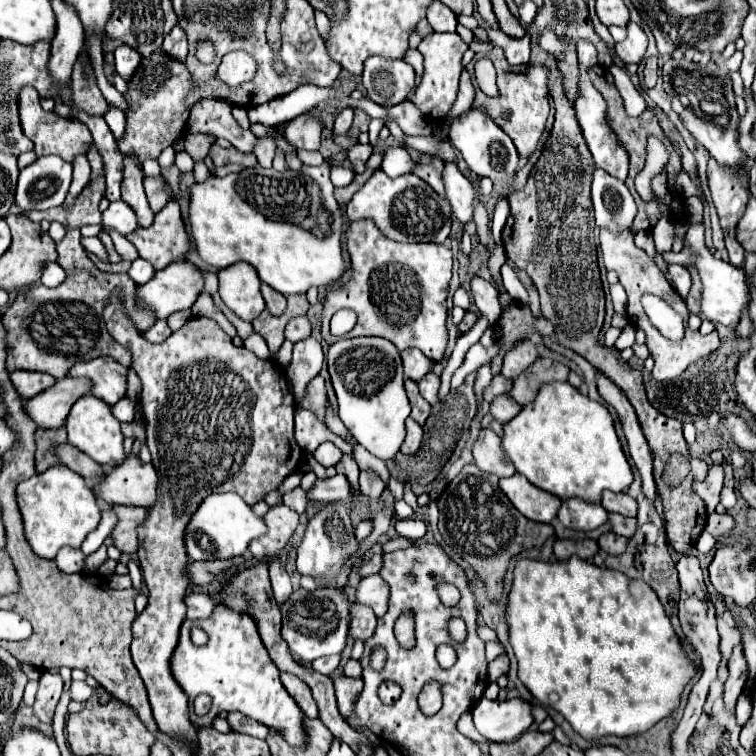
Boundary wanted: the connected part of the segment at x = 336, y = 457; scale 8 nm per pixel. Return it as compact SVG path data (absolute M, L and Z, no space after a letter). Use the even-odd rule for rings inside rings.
M323 442L315 452L313 452L313 458L323 464L323 466L335 466L339 464L343 452L333 444L333 442Z

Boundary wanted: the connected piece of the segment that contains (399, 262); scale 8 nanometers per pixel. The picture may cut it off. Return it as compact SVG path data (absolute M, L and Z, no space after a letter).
M351 222L349 230L347 230L347 248L349 248L349 256L351 256L351 264L353 264L353 276L351 276L351 282L347 282L345 286L337 288L337 290L331 290L327 294L327 300L325 300L325 308L323 308L323 322L321 322L321 334L323 334L323 340L327 344L333 344L337 342L335 336L329 336L329 320L331 316L341 310L341 308L351 308L355 314L357 314L357 320L359 320L359 310L365 306L367 312L371 310L371 314L361 314L361 330L359 330L359 336L381 336L381 338L387 338L391 340L399 350L405 350L405 348L419 348L429 360L437 362L443 358L443 352L447 348L447 308L445 308L445 300L447 300L447 292L449 292L449 282L451 282L451 268L453 268L453 256L451 256L451 250L445 246L445 244L399 244L399 242L391 242L389 238L383 238L383 234L379 234L379 230L375 230L375 224L373 222Z

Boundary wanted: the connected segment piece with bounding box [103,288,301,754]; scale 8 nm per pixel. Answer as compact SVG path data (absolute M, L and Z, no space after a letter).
M113 290L103 318L107 330L115 342L131 350L133 362L131 368L139 374L143 382L141 406L145 416L147 428L147 446L153 456L153 466L159 476L157 488L157 502L151 510L147 510L147 522L139 528L139 562L145 576L145 584L149 588L149 604L147 608L135 618L133 624L133 642L131 642L131 656L133 662L147 686L149 702L153 708L153 716L157 726L163 734L193 744L195 754L199 748L197 728L189 720L187 696L171 676L169 658L179 640L179 626L185 620L185 604L183 596L189 586L185 576L185 568L189 564L189 556L185 550L185 530L191 520L191 514L197 512L203 498L211 492L235 492L239 494L249 506L263 500L269 492L277 490L279 484L295 472L301 458L293 456L295 450L295 436L293 436L293 414L295 414L295 400L289 392L287 378L283 376L283 394L281 394L281 368L273 360L259 360L253 352L245 346L235 346L231 338L219 328L219 324L211 318L191 318L183 324L181 330L173 332L165 342L151 344L143 338L137 326L127 318L121 290Z

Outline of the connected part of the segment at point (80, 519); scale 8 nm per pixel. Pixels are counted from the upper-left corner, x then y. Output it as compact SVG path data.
M53 466L17 486L17 502L23 514L25 536L33 552L41 558L55 558L59 548L79 548L81 542L99 526L101 510L85 478L67 466Z

